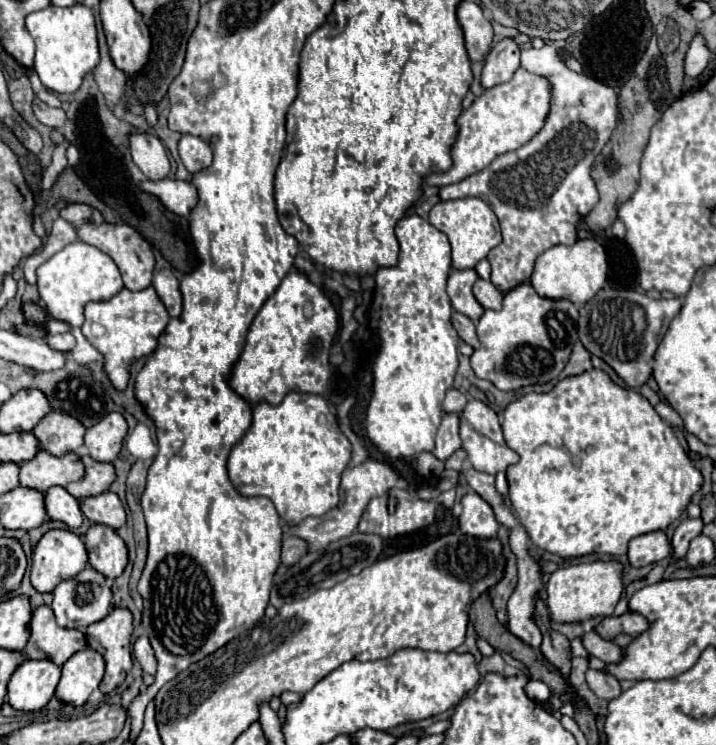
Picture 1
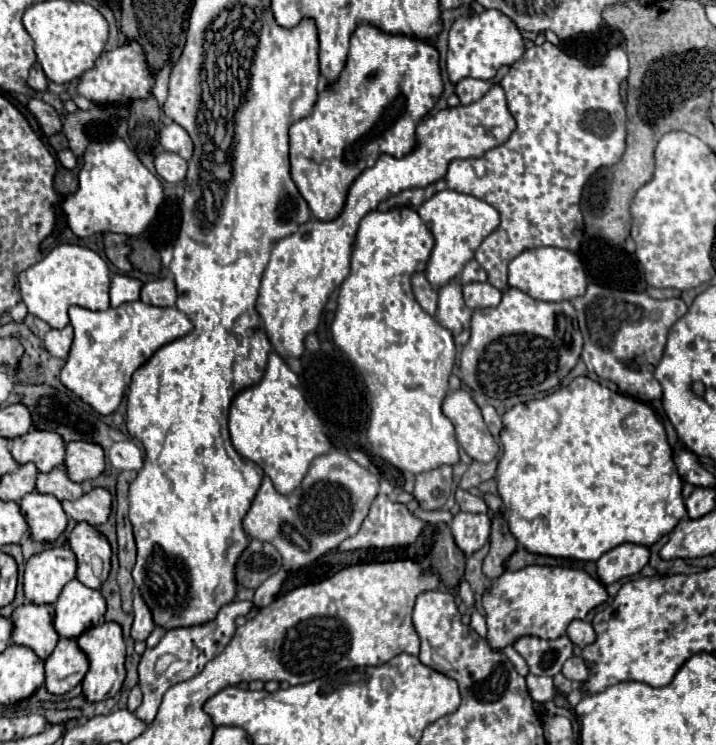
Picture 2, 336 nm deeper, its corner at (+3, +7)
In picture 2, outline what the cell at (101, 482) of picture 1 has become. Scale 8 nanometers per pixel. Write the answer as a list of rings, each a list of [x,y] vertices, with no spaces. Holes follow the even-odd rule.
[[[64,464],[46,472],[46,474],[38,474],[36,490],[42,492],[42,494],[52,494],[58,500],[78,500],[84,494],[82,484],[72,482],[68,478],[68,472],[66,472]]]

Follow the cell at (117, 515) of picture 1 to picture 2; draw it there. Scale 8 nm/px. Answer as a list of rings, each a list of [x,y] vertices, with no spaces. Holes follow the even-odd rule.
[[[92,488],[78,500],[64,500],[62,508],[76,522],[88,522],[96,526],[108,520],[112,510],[112,496],[106,488]]]

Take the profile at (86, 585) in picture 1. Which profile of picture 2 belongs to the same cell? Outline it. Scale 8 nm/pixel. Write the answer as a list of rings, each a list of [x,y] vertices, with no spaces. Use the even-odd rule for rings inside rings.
[[[78,578],[68,582],[54,606],[54,628],[62,638],[78,638],[84,630],[96,626],[106,612],[106,600],[100,590],[84,586]]]

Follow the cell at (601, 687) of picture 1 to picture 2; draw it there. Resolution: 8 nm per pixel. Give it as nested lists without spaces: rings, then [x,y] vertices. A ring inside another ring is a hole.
[[[572,656],[564,668],[562,668],[562,674],[568,678],[568,680],[576,680],[576,682],[586,682],[590,678],[590,672],[584,664],[584,658],[580,656]]]

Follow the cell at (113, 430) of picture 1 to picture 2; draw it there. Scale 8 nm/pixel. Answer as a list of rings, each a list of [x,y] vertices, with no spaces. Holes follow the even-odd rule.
[[[70,442],[66,446],[68,476],[74,482],[86,482],[102,474],[104,470],[104,450],[96,442]]]

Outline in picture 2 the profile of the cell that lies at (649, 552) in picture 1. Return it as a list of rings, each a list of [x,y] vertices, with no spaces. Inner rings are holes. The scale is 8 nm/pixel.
[[[620,544],[608,550],[598,560],[598,576],[602,584],[612,584],[620,578],[640,572],[650,560],[650,550],[642,544]]]

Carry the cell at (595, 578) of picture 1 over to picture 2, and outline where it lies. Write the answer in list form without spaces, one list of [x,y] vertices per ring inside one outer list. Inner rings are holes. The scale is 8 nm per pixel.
[[[526,566],[524,570],[506,570],[484,596],[488,644],[498,650],[512,644],[520,636],[558,638],[566,634],[572,620],[582,620],[586,614],[604,604],[608,592],[602,582],[594,580],[584,570],[574,568],[552,568],[552,566]]]

